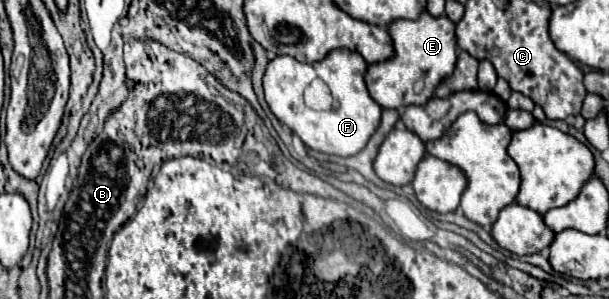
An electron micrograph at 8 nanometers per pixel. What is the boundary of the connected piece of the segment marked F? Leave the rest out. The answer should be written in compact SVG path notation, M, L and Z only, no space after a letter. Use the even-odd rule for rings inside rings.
M346 48L332 50L326 58L314 64L302 64L292 56L276 56L268 62L264 72L266 102L272 114L280 122L284 122L296 136L300 136L300 140L308 148L336 156L352 156L366 146L368 138L380 122L380 106L370 98L364 84L366 66L368 64L360 54ZM314 78L322 78L332 92L334 102L328 110L316 112L304 104L302 92Z

